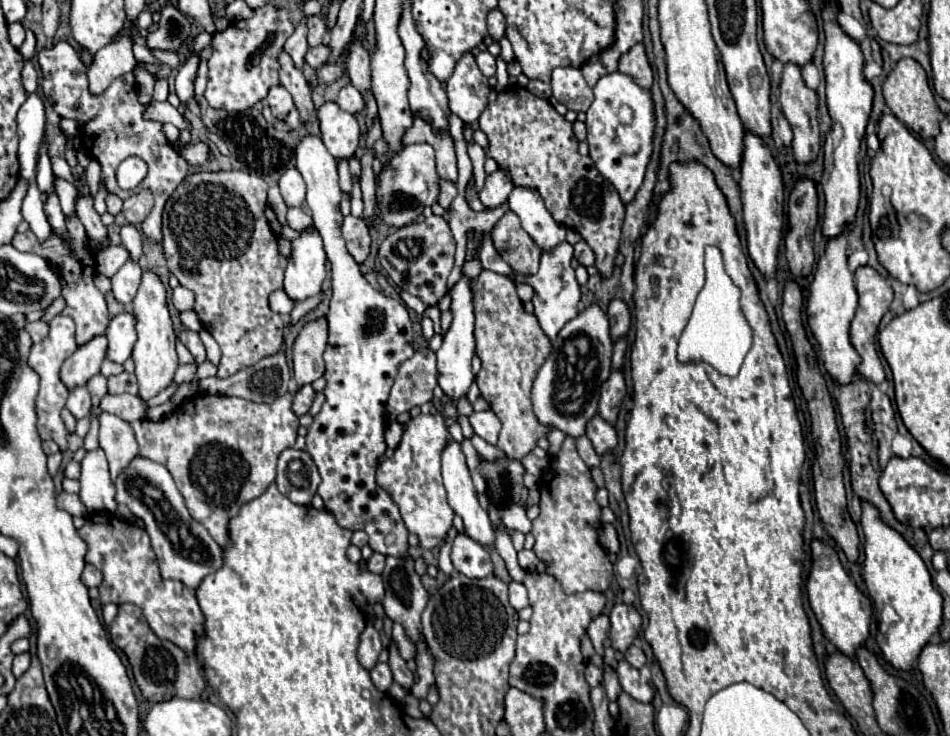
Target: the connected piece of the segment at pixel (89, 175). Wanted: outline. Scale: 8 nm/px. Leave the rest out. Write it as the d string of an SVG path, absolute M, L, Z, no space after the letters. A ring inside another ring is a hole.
M90 158L89 165L86 169L86 178L92 196L95 196L99 189L100 175L101 167L99 163L94 158Z

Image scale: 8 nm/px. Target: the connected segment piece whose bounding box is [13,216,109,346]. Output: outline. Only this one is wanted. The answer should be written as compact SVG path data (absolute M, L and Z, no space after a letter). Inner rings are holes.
M73 216L67 220L67 228L73 236L73 240L69 244L65 244L57 234L53 234L53 238L41 246L37 242L37 238L33 238L33 232L23 232L23 234L15 234L13 238L13 246L21 252L33 252L39 254L41 258L49 260L61 274L61 286L63 286L63 298L67 302L67 308L63 310L63 314L69 314L75 324L77 324L77 346L87 344L91 338L105 334L105 328L109 324L109 314L107 314L107 304L103 294L95 288L93 284L93 276L95 276L95 260L93 254L87 246L87 238L85 238L85 228L81 226L79 218Z

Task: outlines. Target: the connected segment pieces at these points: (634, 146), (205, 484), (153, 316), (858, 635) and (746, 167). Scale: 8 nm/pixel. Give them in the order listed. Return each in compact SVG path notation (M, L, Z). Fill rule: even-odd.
M613 72L603 76L595 86L595 100L587 110L587 144L589 156L595 162L599 174L615 188L619 198L629 204L645 176L645 168L653 154L653 136L655 136L655 106L651 92L635 84L629 74ZM623 106L633 110L633 120L630 124L623 125L618 113Z
M293 392L277 396L271 404L199 394L185 400L171 416L159 422L133 422L131 428L139 444L137 454L163 464L171 472L189 514L209 530L219 546L227 546L229 518L237 516L245 502L261 496L275 482L281 450L295 444L299 418L291 404Z
M145 270L141 286L137 290L137 296L133 300L133 314L137 314L137 344L133 348L133 362L135 362L135 376L139 382L139 398L149 400L157 396L161 390L165 390L175 376L177 370L177 352L175 352L175 342L177 336L173 332L173 322L169 318L167 310L167 292L161 280Z
M813 540L811 558L813 558L813 566L811 566L811 574L807 578L807 596L809 596L811 610L815 612L829 642L841 654L855 658L857 650L865 644L865 640L869 638L869 632L871 632L871 614L873 614L871 602L869 602L869 598L865 598L859 592L855 582L847 576L847 572L843 570L843 566L837 558L837 552L833 548L829 548L827 544L823 544L819 540Z
M745 134L745 152L741 160L741 200L743 200L743 222L747 232L747 250L753 264L765 276L765 280L775 278L777 254L783 234L783 180L781 170L775 164L771 150L763 144L759 136Z

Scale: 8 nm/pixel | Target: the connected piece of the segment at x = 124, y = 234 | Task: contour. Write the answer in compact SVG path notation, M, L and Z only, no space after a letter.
M123 226L121 228L121 242L123 246L129 250L131 258L137 262L139 256L141 256L141 244L143 244L143 236L141 232L135 228L135 226Z

